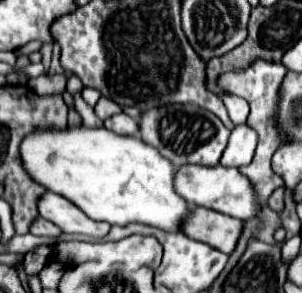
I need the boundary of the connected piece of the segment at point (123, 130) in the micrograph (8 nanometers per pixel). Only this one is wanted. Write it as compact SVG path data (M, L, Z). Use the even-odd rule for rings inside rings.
M118 113L118 115L112 115L110 119L104 121L104 127L118 133L118 135L138 135L138 123L128 117L126 113Z

